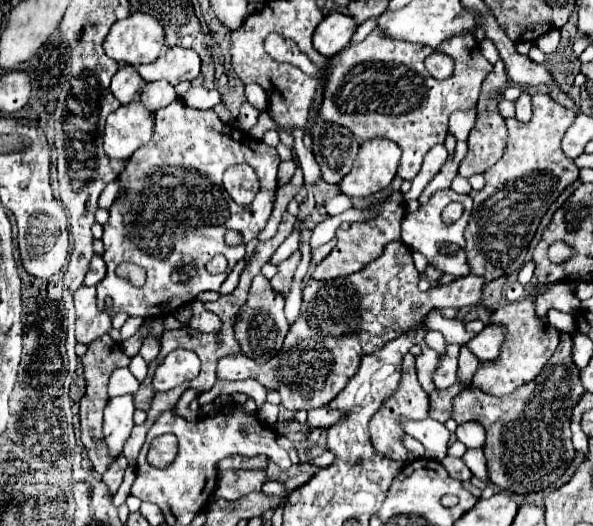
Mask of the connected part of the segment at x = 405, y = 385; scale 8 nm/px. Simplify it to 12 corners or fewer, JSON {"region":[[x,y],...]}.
{"region":[[414,356],[402,360],[394,396],[372,416],[374,448],[400,464],[414,456],[402,446],[400,418],[428,418],[428,394]]}

